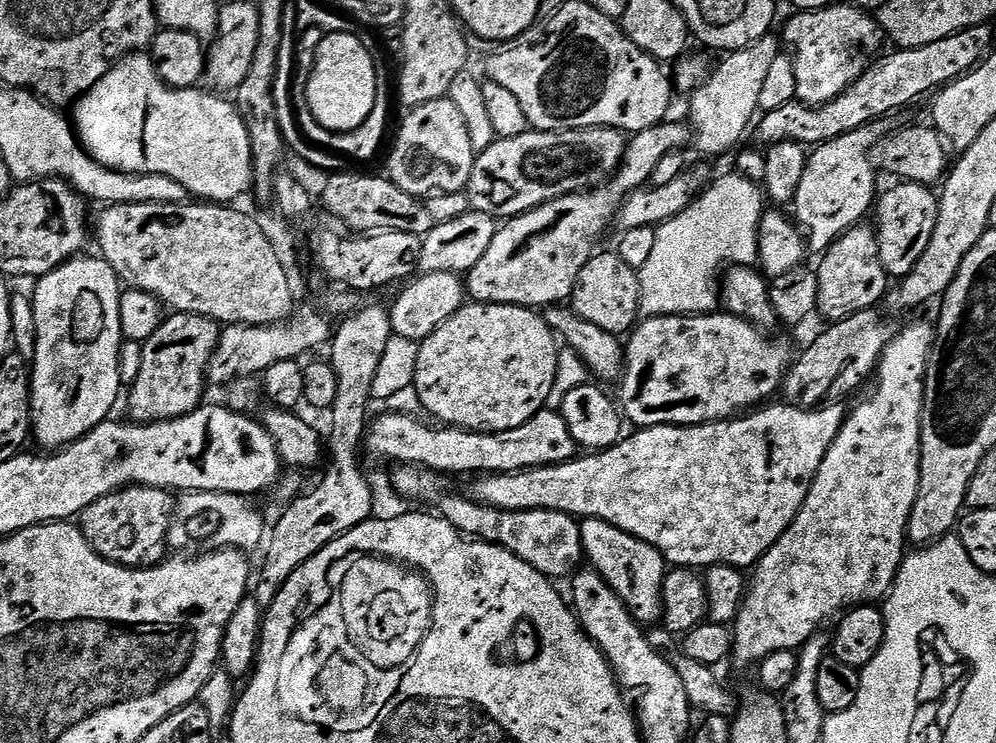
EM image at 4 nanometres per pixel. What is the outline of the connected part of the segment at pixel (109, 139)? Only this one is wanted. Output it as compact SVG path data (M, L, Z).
M133 54L124 57L119 64L113 67L111 72L98 81L85 96L80 97L74 105L76 120L74 119L74 131L84 149L92 159L97 160L103 168L109 168L115 172L124 172L127 176L165 176L174 182L178 182L193 197L204 202L223 204L225 206L236 202L236 199L244 191L251 189L254 184L254 173L252 170L252 151L250 150L250 138L244 125L243 118L240 117L240 109L236 107L231 99L220 94L213 94L211 91L200 92L199 87L195 88L172 88L162 79L160 72L156 68L156 61L148 54Z

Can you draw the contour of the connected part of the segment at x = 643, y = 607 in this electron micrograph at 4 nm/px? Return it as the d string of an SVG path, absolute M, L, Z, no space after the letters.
M585 519L580 524L580 537L587 563L628 605L632 617L642 626L655 625L664 614L664 555L646 541L626 534L626 530L605 520Z

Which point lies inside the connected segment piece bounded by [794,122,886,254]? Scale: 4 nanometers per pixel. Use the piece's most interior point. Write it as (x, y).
(836, 192)

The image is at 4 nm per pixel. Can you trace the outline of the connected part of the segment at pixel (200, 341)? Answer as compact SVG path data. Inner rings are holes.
M172 314L149 340L143 341L144 357L138 378L130 385L128 412L137 424L173 420L201 407L208 363L220 345L222 328L209 316Z

